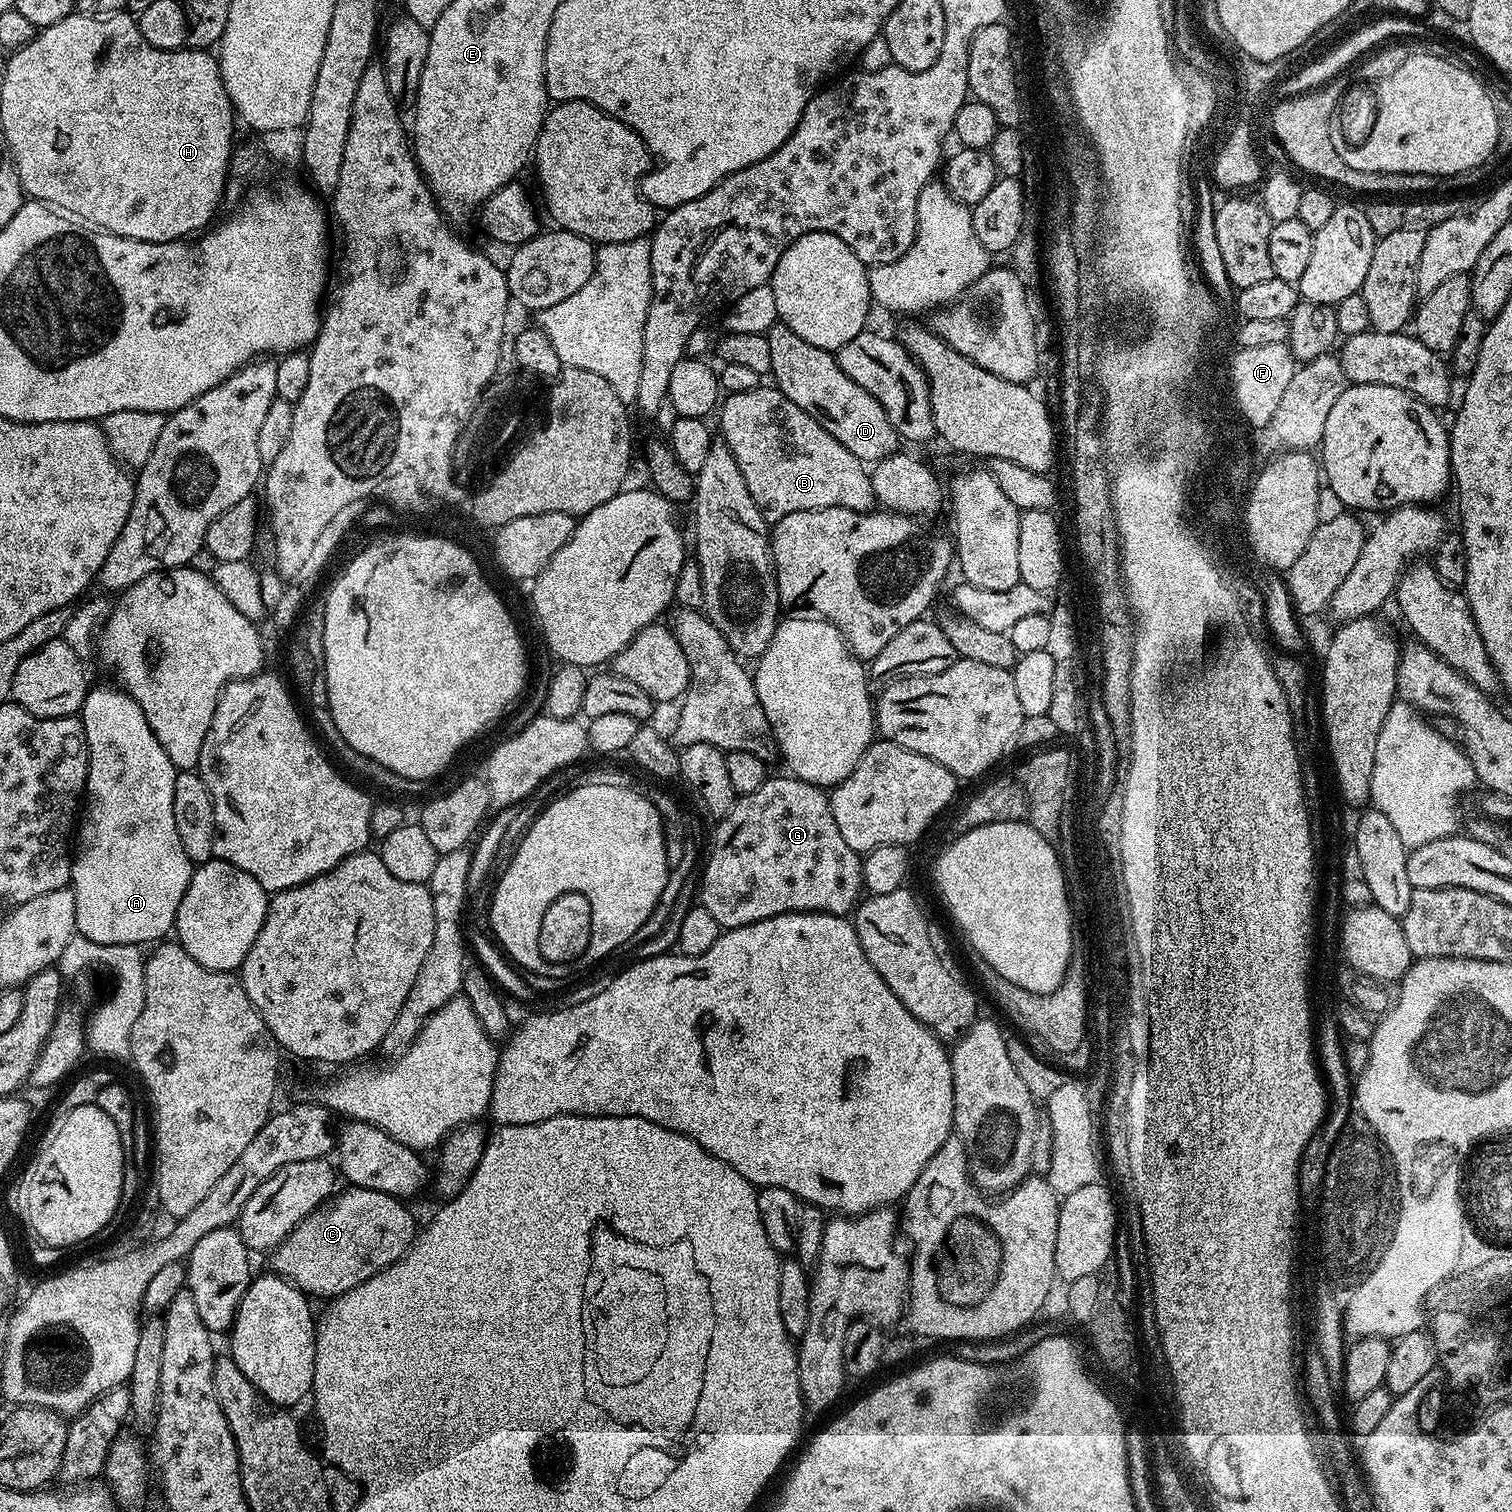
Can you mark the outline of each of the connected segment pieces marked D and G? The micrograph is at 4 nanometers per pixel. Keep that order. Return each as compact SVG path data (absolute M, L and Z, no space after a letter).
M775 323L766 333L770 342L770 360L772 362L771 377L775 387L779 388L781 394L790 398L794 406L798 406L822 430L834 434L850 454L865 462L884 460L891 456L898 448L898 437L890 418L886 418L886 410L854 378L841 370L835 355L818 346L810 346L798 334L794 334L782 323Z
M791 774L783 775L773 775L765 780L762 786L758 786L758 790L754 790L745 796L740 796L736 801L736 805L730 809L727 816L717 823L720 825L717 826L716 833L712 836L712 853L709 854L708 865L704 868L704 881L700 884L699 903L706 910L710 910L710 914L714 914L714 918L718 918L721 929L741 928L747 924L760 924L765 922L764 920L775 921L787 912L806 912L809 914L829 912L835 916L847 917L861 903L862 895L860 896L860 892L862 893L864 888L862 856L861 853L854 851L846 843L846 838L842 838L842 834L838 830L838 822L834 822L832 801L829 793L823 788L816 787L815 784L808 784L805 780L798 780Z

